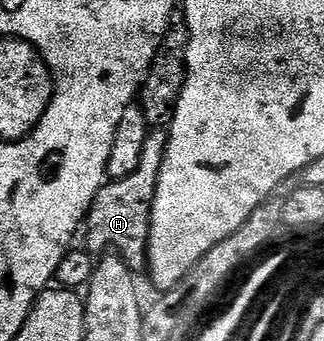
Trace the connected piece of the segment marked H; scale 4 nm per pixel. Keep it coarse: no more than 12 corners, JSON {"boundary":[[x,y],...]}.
{"boundary":[[153,128],[142,163],[98,191],[86,218],[93,254],[145,268],[167,128]]}

